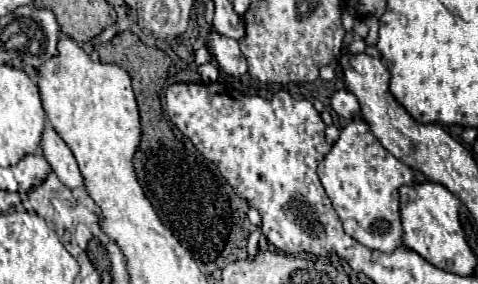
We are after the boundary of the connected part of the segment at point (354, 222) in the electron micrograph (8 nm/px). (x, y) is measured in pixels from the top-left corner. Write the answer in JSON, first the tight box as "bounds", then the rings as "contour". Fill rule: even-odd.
{"bounds":[318,120,416,254],"contour":[[[364,120],[350,122],[326,158],[318,164],[320,182],[338,212],[344,232],[366,248],[392,254],[402,246],[400,220],[400,186],[416,184],[414,170],[402,160],[394,158],[370,132]]]}

